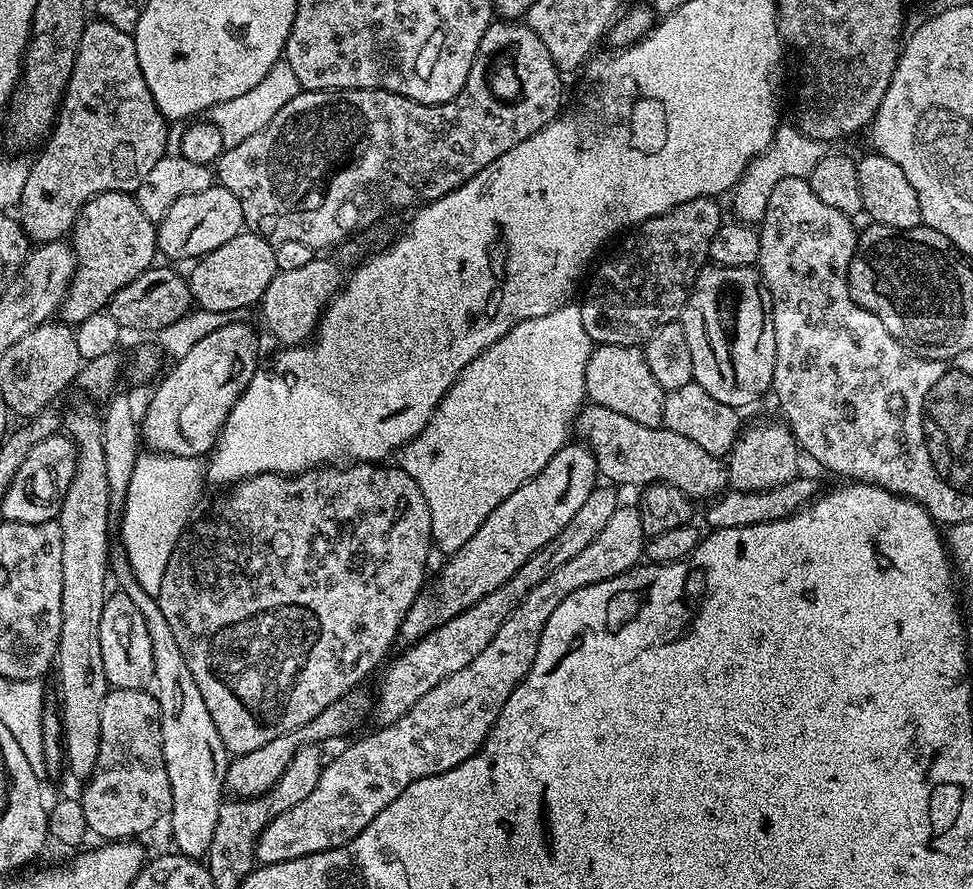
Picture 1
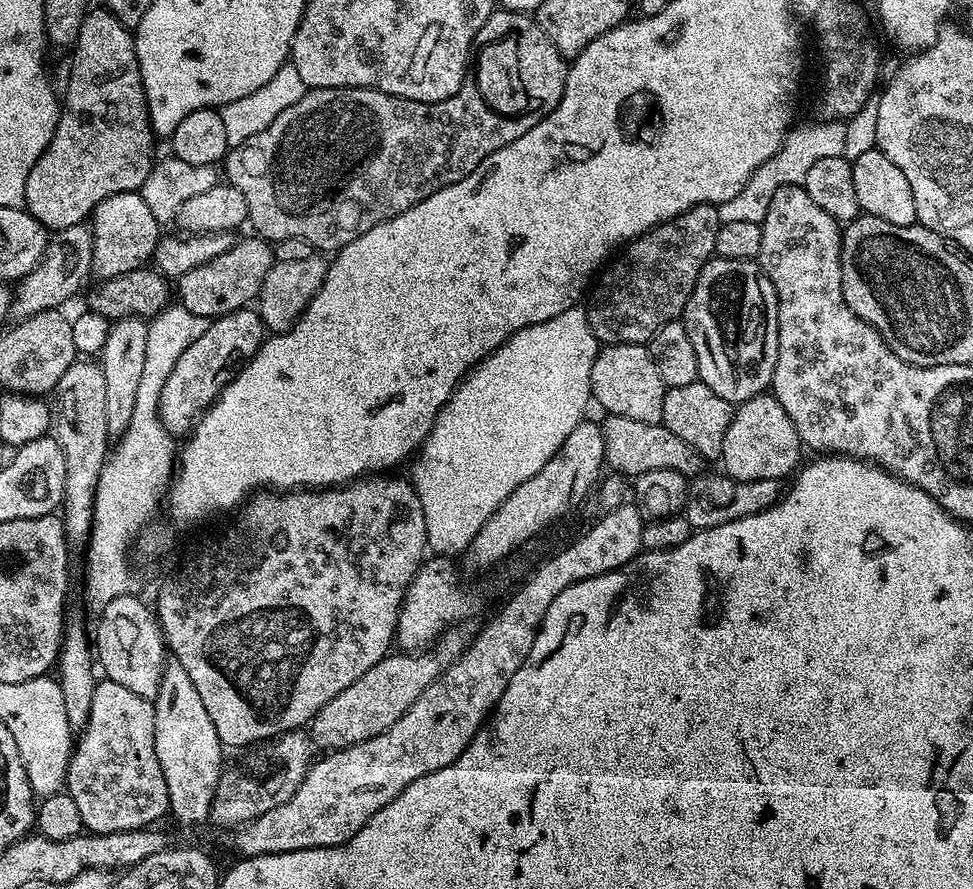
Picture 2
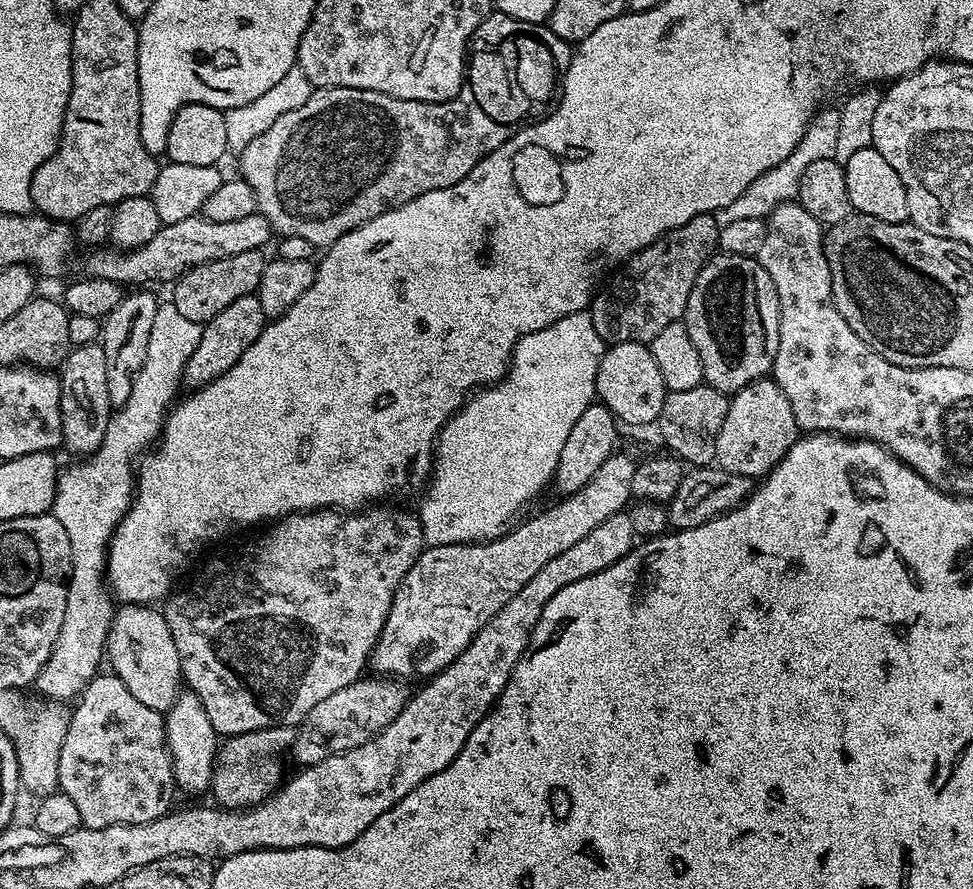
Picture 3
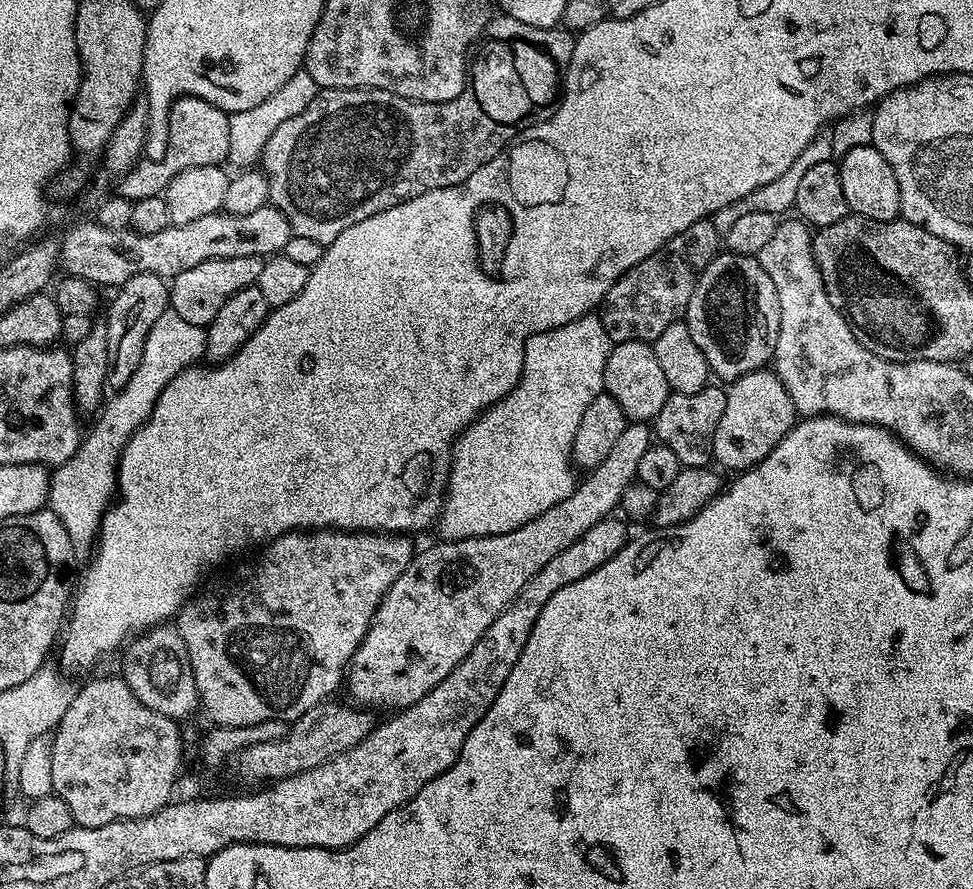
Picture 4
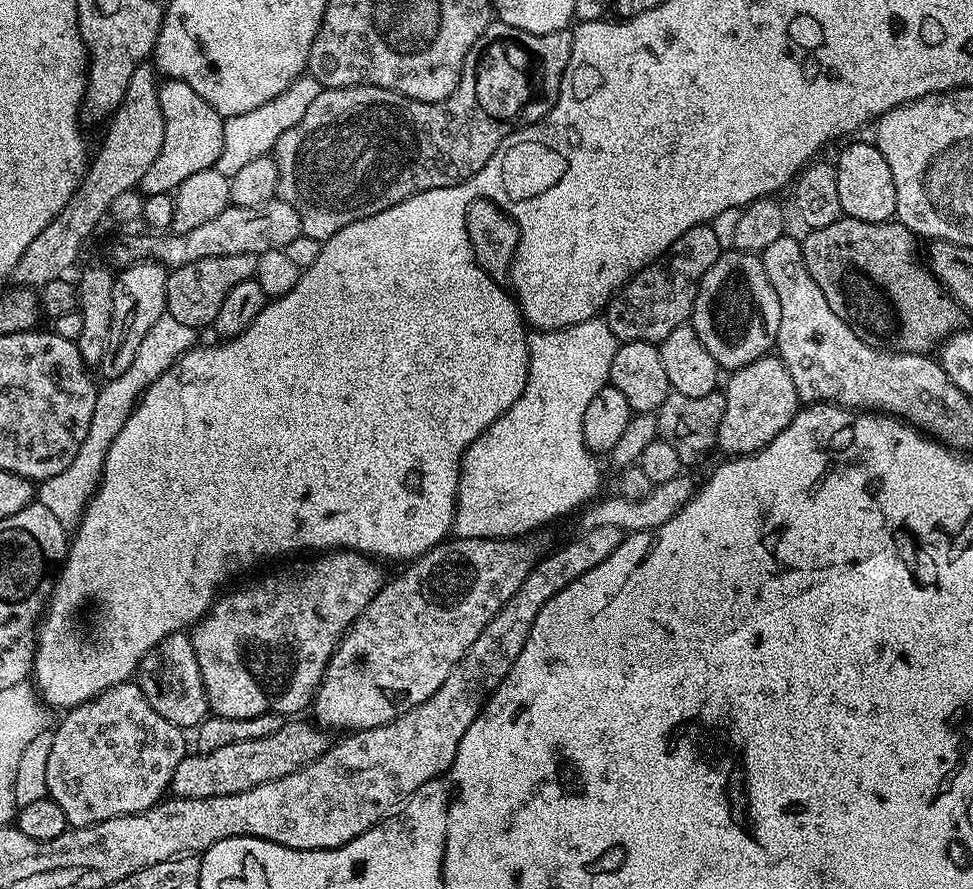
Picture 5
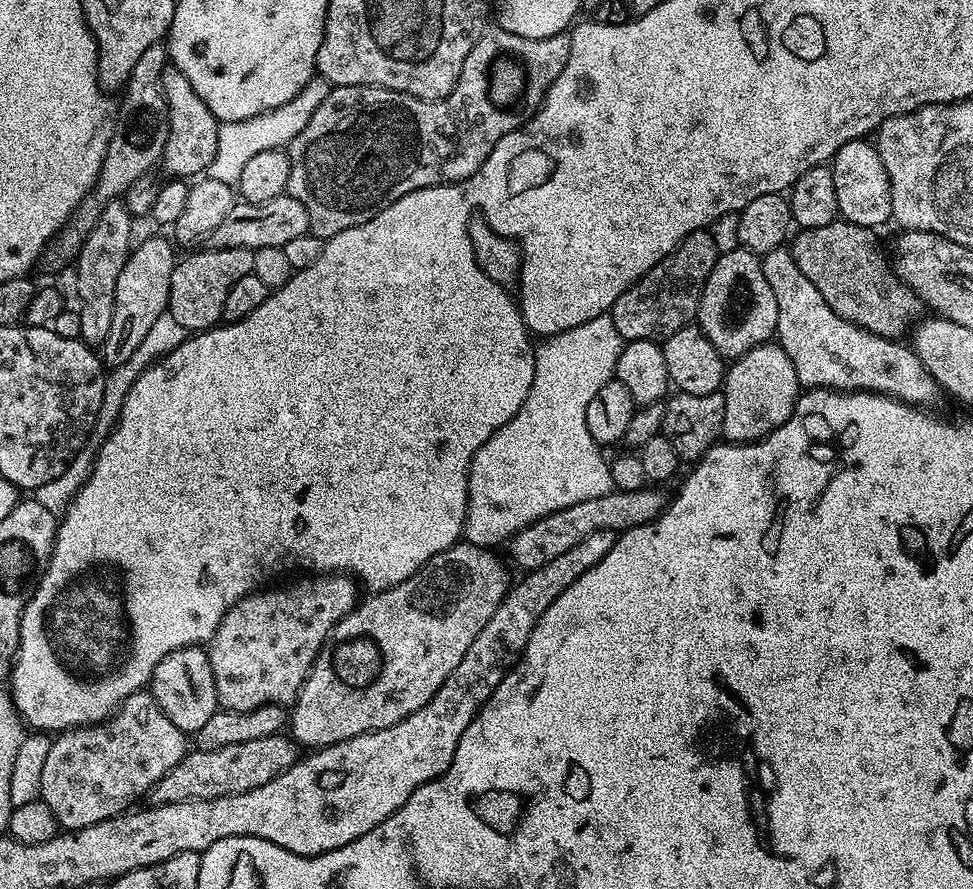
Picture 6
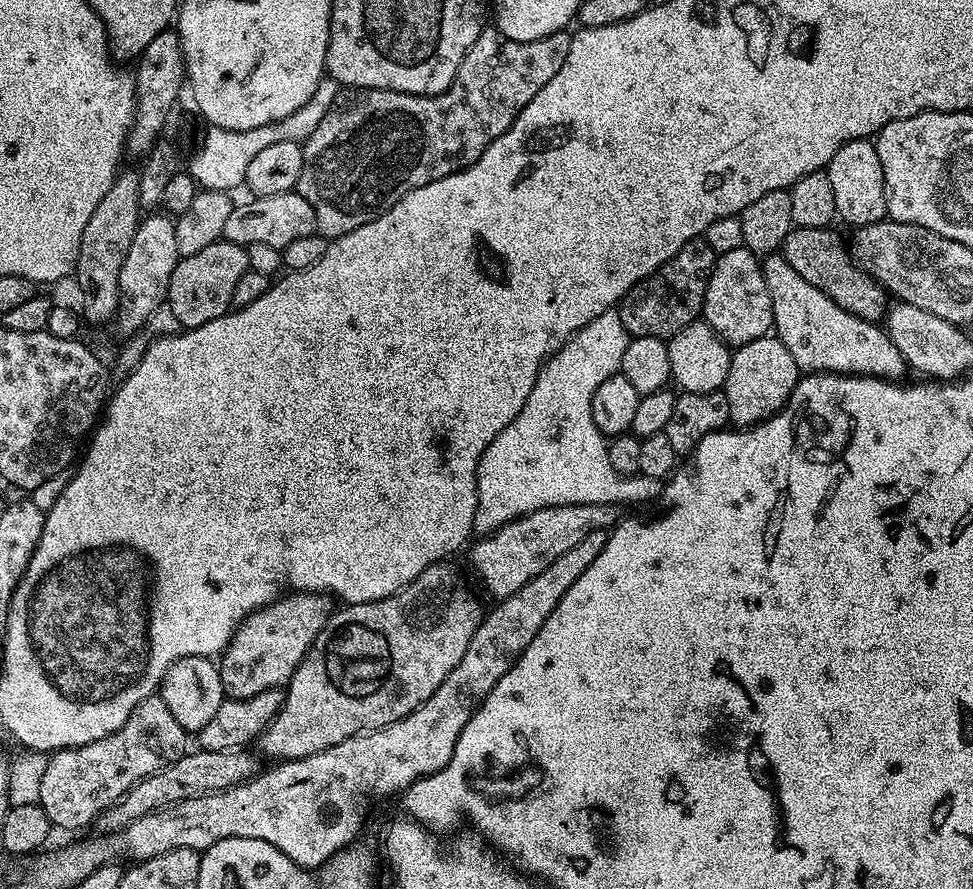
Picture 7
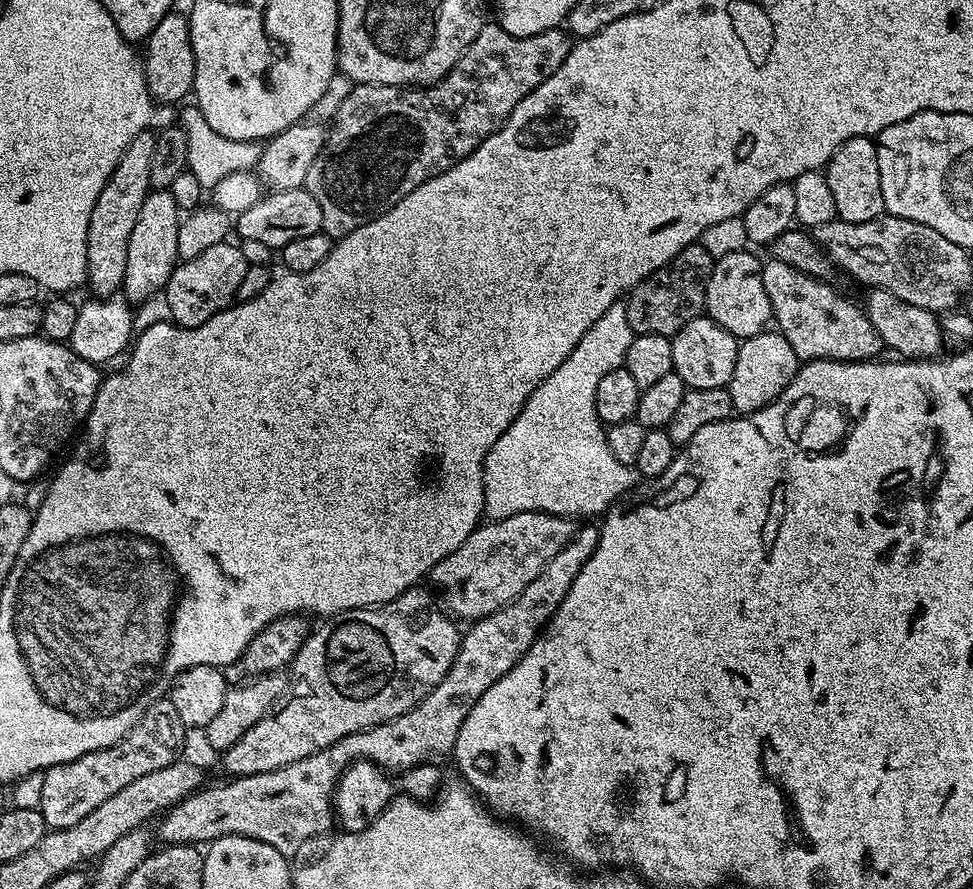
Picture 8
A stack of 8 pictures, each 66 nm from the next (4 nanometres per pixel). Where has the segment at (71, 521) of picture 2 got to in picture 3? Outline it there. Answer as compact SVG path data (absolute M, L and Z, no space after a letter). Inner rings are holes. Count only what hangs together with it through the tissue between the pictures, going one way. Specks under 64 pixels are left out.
M103 343L77 344L58 368L61 390L61 434L63 447L87 458L102 446L106 426L113 414L110 394L106 391L106 354Z

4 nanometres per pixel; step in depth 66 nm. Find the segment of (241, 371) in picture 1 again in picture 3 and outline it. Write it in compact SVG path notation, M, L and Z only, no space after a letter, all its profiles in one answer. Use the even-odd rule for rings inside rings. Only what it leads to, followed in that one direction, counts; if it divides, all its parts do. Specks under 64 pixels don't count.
M259 295L243 296L230 302L230 306L222 310L222 314L203 325L202 342L198 342L198 350L190 354L190 362L186 362L183 383L189 384L189 389L195 390L226 374L226 370L230 370L230 366L234 366L242 358L242 354L246 354L246 350L256 341L258 334L262 334L265 323L266 317Z

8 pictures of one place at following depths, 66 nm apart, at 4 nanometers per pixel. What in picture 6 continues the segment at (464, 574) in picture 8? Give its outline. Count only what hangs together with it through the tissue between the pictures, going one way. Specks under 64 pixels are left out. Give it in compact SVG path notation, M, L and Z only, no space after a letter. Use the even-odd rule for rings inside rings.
M645 486L633 492L610 491L602 494L602 498L590 498L586 502L574 502L574 506L566 506L554 514L546 514L546 518L538 518L530 526L526 526L521 532L515 532L507 541L507 559L524 568L525 573L533 572L535 568L546 566L546 562L554 562L570 550L570 546L578 546L582 538L594 534L597 530L610 530L614 533L622 533L634 526L642 526L668 507L669 497L664 496L660 486Z

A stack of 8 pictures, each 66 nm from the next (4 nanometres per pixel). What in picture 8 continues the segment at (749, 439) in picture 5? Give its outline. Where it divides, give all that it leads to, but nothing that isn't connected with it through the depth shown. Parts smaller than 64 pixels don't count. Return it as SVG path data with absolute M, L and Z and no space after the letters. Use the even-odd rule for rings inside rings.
M765 330L749 340L739 341L738 362L734 362L734 378L728 383L728 393L732 399L732 407L737 413L747 414L765 408L774 402L790 386L800 369L802 361L794 354L794 346L786 342L779 330Z

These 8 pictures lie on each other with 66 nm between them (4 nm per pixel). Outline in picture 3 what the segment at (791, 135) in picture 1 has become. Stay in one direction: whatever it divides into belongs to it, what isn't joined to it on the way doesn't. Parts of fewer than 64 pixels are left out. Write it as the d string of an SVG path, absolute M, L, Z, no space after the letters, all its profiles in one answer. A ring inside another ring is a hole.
M826 108L818 112L804 131L803 138L794 152L778 166L772 167L765 174L759 175L750 182L750 186L731 203L729 211L734 214L747 214L750 217L765 219L778 205L793 201L797 197L798 186L801 185L802 176L810 163L821 161L823 158L835 159L840 118L837 109L827 110Z

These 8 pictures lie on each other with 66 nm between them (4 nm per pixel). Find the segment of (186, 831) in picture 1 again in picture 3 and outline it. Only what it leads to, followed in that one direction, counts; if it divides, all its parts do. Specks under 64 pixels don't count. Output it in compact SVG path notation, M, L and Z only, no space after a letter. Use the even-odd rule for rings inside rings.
M191 690L181 691L176 701L168 707L164 716L164 733L172 759L172 779L175 787L184 792L207 793L212 782L212 767L216 765L218 737L214 726L210 726L206 706L198 702Z

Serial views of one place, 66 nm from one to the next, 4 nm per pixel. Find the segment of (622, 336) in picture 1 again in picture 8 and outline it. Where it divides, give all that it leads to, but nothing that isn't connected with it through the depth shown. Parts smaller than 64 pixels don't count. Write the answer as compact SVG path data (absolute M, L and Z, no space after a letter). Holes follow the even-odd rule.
M697 242L686 246L666 266L654 270L638 286L634 286L626 297L626 318L630 318L630 326L637 336L642 334L662 334L671 337L686 322L704 312L706 298L706 282L712 273L714 258L705 250L704 245Z

